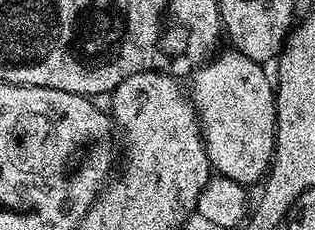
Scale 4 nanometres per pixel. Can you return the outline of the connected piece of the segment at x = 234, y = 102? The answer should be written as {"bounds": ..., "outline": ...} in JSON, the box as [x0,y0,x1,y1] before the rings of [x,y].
{"bounds":[189,48,275,184],"outline":[[[227,48],[227,51],[216,53],[210,60],[203,62],[201,66],[189,78],[189,97],[195,105],[195,112],[199,116],[199,123],[203,131],[203,143],[207,149],[207,155],[211,161],[211,169],[216,175],[228,178],[229,180],[237,180],[244,184],[252,184],[264,177],[268,173],[269,167],[275,157],[275,88],[272,79],[267,79],[267,74],[262,65],[253,60],[249,60],[249,56],[245,56],[240,50]]]}

